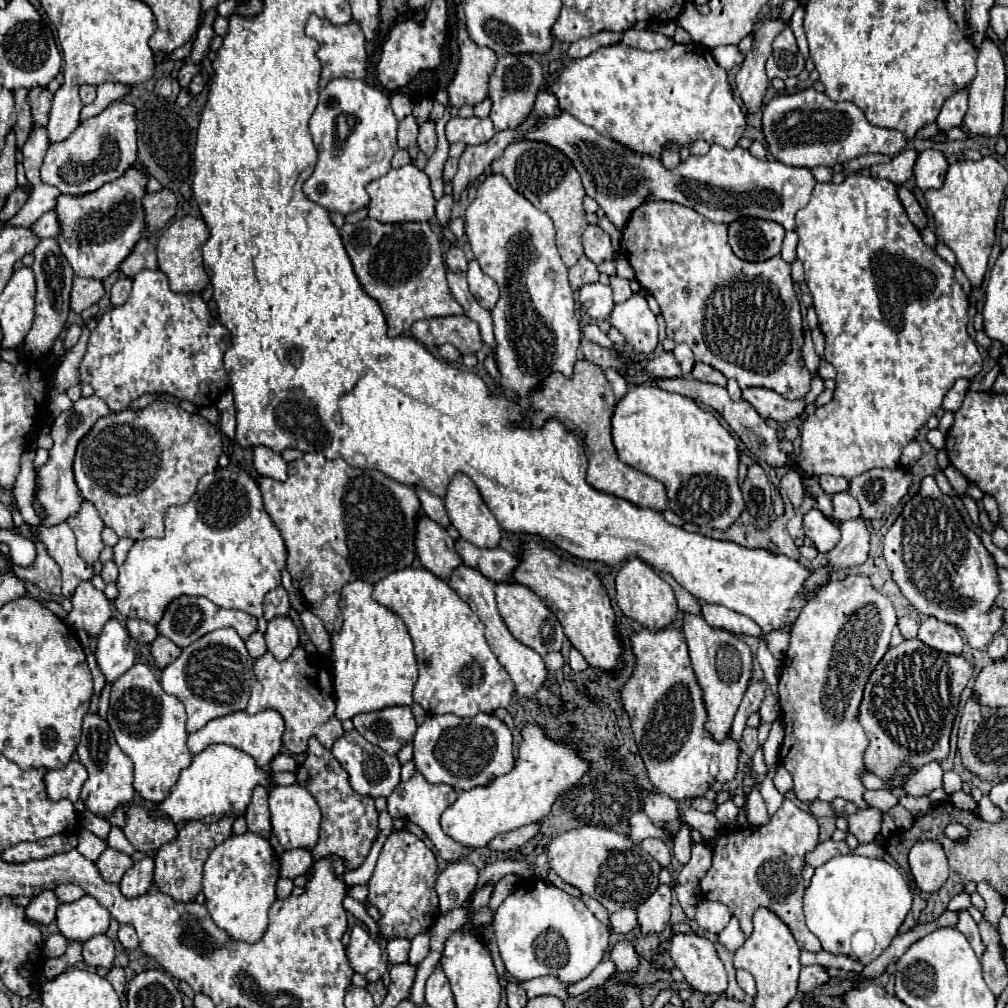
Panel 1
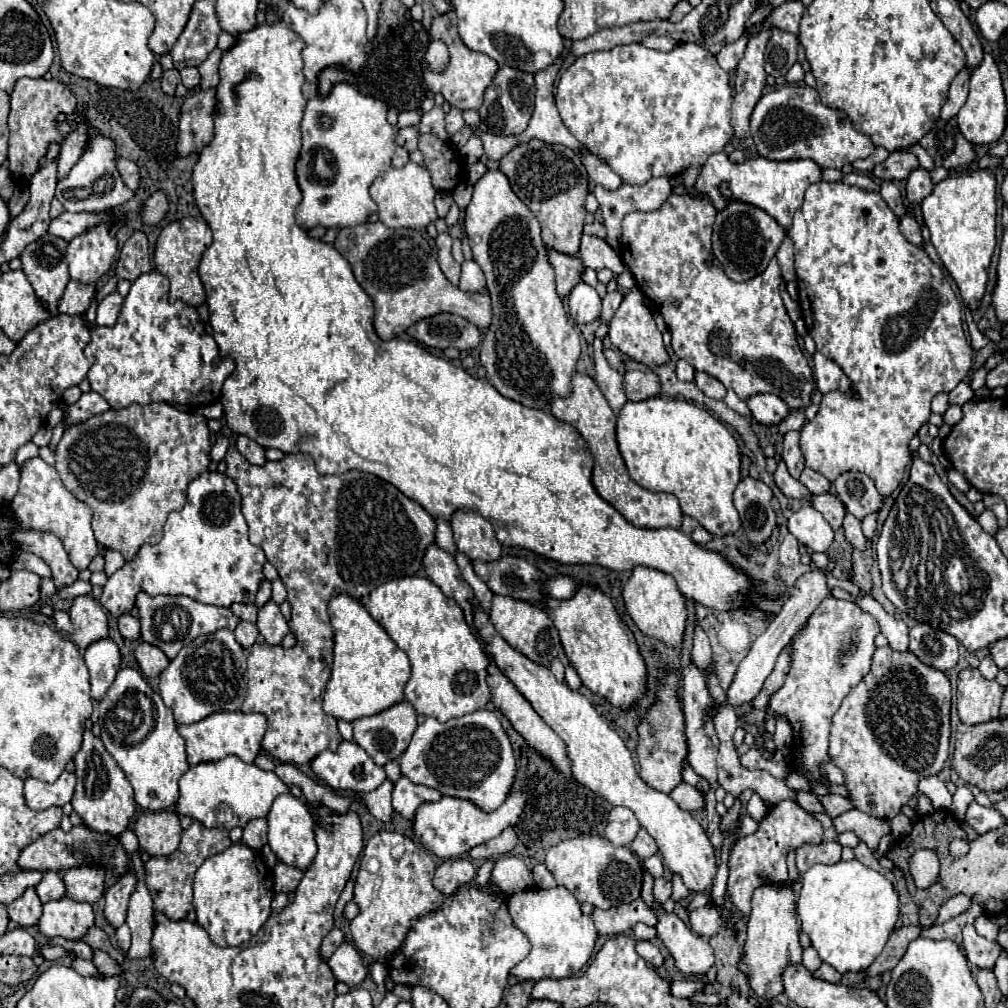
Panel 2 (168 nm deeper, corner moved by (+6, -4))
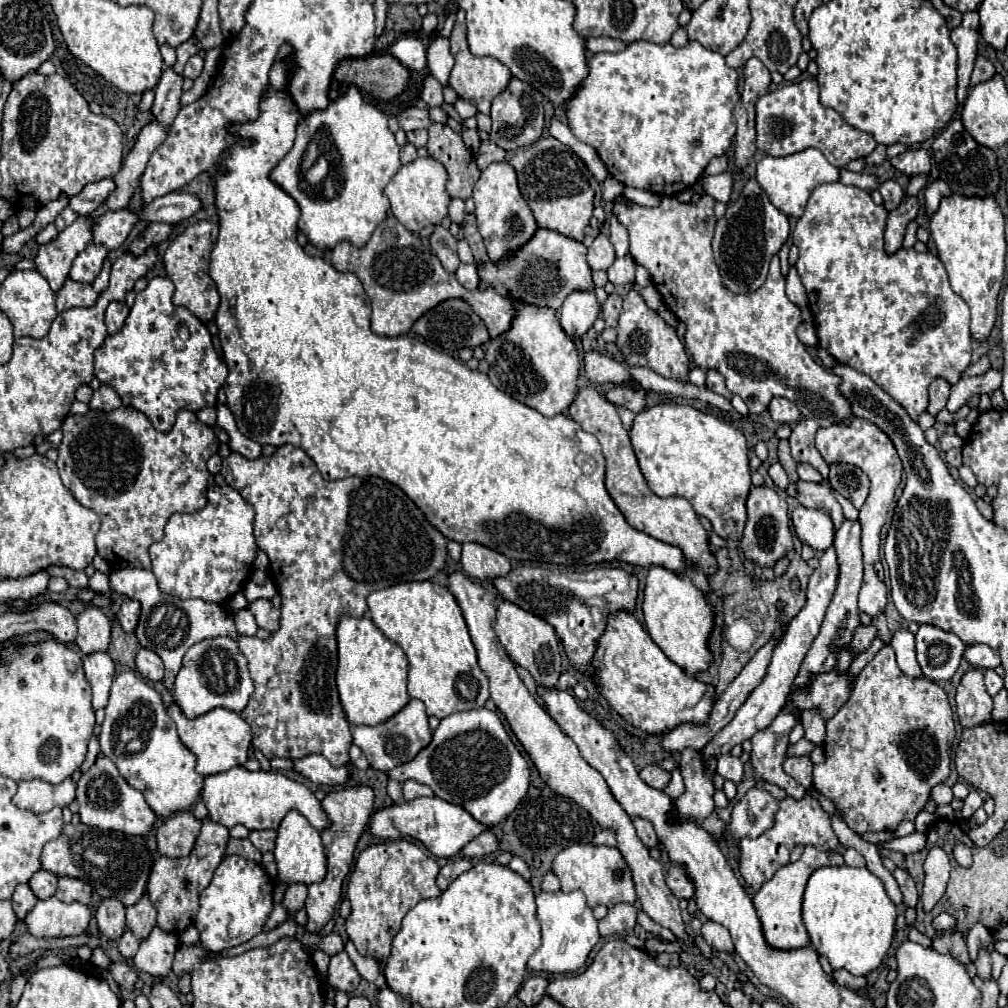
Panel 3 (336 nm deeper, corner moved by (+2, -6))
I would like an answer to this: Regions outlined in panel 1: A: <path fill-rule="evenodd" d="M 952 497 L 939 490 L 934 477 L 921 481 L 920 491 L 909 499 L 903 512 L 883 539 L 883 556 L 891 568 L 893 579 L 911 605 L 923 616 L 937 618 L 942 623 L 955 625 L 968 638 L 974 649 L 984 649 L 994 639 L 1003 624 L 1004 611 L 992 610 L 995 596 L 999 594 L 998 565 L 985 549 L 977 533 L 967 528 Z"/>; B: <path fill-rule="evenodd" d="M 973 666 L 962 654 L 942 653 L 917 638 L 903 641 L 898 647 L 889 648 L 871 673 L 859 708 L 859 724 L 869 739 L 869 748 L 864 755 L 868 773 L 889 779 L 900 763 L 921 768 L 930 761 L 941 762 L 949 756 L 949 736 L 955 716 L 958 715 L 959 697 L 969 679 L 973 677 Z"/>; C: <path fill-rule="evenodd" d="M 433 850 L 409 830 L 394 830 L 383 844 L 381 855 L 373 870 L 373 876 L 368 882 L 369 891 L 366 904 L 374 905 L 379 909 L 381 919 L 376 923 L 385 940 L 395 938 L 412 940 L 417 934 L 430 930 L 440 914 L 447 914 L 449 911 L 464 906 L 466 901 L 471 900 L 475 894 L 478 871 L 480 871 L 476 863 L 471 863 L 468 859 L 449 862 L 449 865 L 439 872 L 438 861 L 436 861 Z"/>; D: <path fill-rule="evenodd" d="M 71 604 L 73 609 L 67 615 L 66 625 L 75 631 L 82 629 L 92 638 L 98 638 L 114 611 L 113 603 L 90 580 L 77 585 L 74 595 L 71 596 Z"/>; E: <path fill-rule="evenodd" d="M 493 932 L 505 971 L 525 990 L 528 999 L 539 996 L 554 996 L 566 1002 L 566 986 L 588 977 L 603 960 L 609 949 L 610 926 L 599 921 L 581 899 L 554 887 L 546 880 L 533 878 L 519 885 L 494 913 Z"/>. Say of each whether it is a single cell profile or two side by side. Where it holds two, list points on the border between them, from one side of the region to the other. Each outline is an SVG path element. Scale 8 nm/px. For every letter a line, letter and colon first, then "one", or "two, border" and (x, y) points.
A: one
B: one
C: two, border (439, 872), (433, 887), (436, 892), (438, 911), (440, 913)
D: one
E: two, border (518, 982), (536, 976), (553, 975), (566, 985)

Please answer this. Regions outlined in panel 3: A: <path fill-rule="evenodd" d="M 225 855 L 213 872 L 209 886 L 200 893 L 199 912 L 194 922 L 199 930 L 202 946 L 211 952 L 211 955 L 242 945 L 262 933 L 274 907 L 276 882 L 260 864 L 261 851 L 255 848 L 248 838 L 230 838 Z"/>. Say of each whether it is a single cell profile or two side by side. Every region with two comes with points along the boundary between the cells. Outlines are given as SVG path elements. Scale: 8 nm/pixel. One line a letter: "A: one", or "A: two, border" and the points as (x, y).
A: two, border (226, 856), (238, 854), (259, 864)

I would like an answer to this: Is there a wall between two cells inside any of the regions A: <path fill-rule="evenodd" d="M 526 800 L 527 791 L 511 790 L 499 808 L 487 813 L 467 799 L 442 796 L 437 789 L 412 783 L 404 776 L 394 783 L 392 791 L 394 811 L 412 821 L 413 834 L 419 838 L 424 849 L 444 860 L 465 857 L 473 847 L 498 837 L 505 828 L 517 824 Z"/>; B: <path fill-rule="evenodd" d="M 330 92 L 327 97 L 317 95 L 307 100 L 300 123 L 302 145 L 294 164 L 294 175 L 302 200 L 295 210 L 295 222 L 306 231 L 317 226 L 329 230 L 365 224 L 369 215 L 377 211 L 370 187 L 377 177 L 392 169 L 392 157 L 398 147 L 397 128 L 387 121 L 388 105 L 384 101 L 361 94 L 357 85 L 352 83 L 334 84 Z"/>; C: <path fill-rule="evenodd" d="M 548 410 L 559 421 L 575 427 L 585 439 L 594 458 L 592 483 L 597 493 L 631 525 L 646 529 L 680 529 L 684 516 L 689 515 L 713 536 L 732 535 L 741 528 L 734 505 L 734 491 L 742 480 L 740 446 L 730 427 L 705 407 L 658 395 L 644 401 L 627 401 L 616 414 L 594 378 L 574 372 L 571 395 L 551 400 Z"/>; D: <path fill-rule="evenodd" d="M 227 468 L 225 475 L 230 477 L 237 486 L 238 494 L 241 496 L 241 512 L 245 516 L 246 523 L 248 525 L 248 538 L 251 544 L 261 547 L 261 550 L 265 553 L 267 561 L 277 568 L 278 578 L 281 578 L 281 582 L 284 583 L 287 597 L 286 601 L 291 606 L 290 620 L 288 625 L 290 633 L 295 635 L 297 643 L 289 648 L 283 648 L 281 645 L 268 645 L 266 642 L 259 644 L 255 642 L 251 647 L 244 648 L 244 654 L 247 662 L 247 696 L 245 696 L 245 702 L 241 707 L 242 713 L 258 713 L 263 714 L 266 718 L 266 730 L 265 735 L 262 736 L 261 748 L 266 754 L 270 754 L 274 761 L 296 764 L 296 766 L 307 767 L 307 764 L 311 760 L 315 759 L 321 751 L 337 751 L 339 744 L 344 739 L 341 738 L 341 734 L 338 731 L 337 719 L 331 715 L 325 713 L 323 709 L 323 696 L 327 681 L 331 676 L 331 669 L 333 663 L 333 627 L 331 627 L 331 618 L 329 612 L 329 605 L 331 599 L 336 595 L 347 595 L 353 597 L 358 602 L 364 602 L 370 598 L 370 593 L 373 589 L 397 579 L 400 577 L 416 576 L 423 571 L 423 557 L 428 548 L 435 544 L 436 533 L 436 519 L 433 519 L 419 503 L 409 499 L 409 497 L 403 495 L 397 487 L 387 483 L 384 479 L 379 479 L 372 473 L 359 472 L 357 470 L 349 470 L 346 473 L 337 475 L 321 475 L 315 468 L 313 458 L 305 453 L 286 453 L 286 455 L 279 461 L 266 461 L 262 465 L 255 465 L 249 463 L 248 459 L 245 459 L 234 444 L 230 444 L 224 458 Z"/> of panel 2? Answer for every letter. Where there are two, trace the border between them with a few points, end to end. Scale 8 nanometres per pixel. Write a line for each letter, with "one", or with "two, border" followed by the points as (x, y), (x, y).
A: two, border (442, 796), (436, 800), (424, 802), (414, 812), (412, 820)
B: one
C: two, border (618, 414), (615, 437), (628, 474), (648, 490), (670, 492), (678, 501), (684, 515)
D: one

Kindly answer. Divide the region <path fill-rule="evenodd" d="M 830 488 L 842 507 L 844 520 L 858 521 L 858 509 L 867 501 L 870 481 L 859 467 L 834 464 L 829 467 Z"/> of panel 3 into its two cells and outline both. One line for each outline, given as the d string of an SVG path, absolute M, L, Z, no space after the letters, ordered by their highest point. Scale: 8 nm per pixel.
M834 464L829 467L830 488L848 499L856 509L867 501L870 481L859 467L850 464Z
M832 489L832 492L836 501L838 501L839 505L842 507L844 520L858 521L858 509L856 509L856 507L854 507L852 503L848 501L848 499L845 499L845 497L841 496L840 493L836 493L835 489Z

